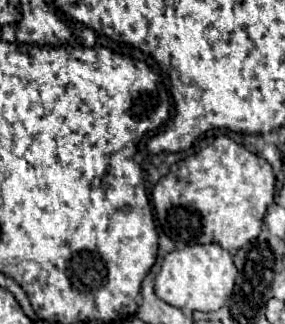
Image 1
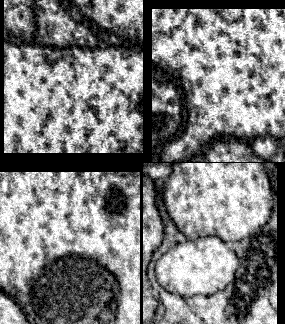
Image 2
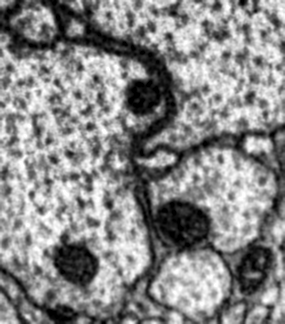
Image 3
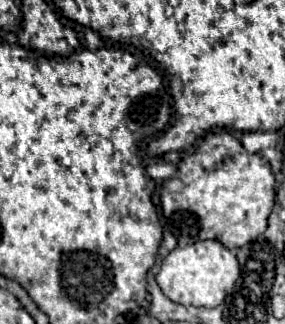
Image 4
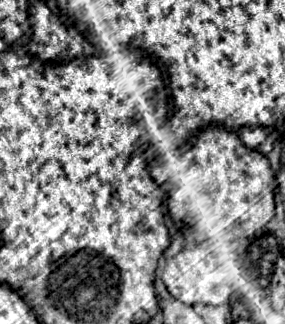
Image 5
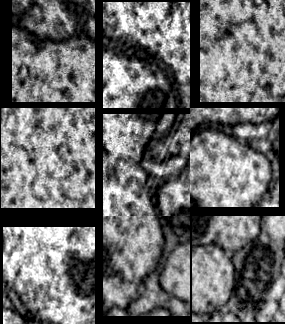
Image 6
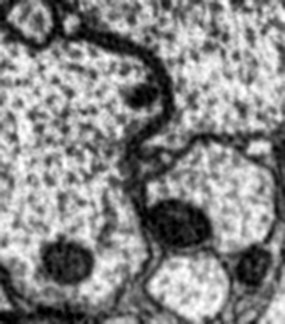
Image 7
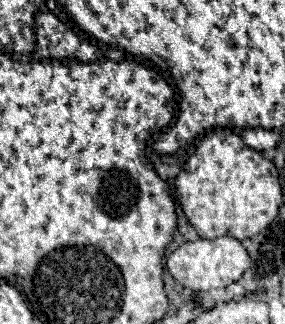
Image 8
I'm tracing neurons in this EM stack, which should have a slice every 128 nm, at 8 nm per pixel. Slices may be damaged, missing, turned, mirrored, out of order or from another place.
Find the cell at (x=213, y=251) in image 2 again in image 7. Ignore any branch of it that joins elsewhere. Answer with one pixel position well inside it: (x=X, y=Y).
(x=196, y=287)

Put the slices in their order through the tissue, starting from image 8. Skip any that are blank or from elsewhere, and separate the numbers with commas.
8, 2, 5, 4, 1, 6, 3, 7

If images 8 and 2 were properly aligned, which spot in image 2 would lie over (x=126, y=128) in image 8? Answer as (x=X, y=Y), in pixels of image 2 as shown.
(x=130, y=118)

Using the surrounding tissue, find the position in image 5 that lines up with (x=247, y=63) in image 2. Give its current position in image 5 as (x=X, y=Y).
(x=235, y=51)

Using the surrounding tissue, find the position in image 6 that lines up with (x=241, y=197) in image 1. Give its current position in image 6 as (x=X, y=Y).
(x=234, y=188)

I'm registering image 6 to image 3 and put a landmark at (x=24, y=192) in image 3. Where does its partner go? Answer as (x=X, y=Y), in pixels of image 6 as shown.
(x=25, y=184)

